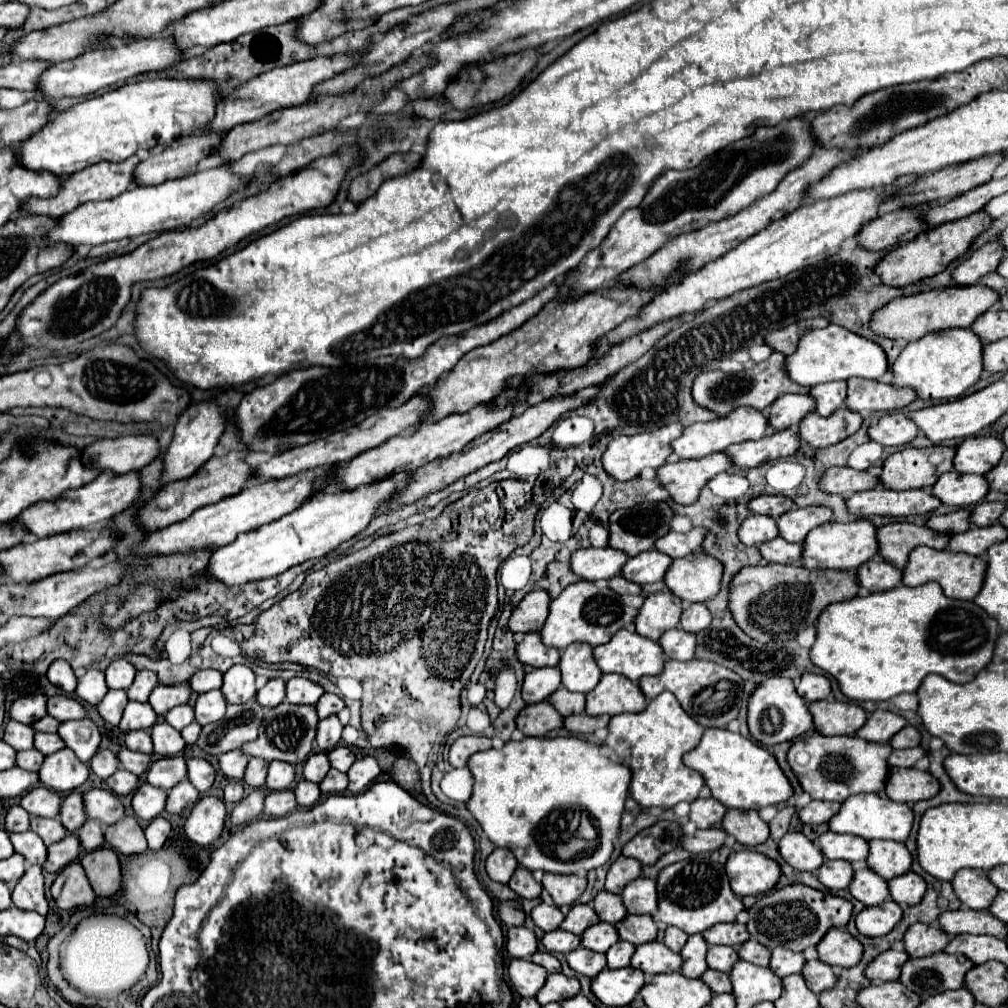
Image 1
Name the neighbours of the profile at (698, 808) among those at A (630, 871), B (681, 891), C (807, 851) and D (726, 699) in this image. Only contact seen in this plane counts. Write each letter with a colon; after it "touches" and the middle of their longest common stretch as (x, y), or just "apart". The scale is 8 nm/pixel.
A: apart
B: apart
C: apart
D: apart

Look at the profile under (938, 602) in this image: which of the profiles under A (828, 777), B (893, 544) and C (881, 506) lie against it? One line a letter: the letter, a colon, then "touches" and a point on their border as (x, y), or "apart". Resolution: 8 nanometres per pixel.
A: apart
B: apart
C: apart

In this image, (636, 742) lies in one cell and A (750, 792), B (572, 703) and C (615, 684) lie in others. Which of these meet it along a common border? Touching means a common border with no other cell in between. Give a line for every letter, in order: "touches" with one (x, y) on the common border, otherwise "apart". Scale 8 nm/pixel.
A: touches (692, 768)
B: apart
C: touches (631, 712)

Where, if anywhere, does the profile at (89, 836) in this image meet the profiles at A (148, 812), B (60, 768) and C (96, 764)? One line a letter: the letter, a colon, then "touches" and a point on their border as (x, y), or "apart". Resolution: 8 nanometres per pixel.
A: apart
B: apart
C: apart

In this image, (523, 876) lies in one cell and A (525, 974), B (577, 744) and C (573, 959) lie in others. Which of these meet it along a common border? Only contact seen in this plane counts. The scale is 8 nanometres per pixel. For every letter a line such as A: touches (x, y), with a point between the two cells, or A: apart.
A: apart
B: touches (525, 867)
C: apart

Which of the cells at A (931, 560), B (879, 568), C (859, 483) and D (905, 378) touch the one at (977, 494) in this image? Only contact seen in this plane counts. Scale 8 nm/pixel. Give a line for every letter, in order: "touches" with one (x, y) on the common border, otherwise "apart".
A: apart
B: apart
C: apart
D: apart

